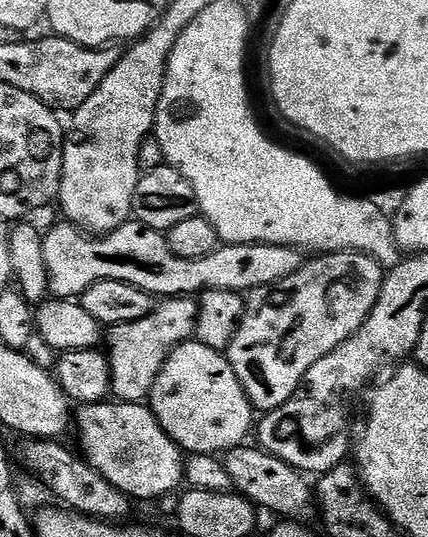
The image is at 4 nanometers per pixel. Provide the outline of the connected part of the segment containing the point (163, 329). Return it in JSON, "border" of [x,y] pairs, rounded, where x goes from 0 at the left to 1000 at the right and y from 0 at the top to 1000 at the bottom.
{"border":[[[390,553],[329,598],[257,611],[245,624],[245,659],[259,682],[259,736],[280,750],[334,750],[350,737],[357,709],[409,646],[456,622],[465,566],[446,553]]]}

